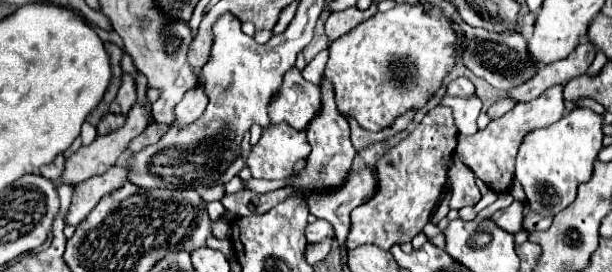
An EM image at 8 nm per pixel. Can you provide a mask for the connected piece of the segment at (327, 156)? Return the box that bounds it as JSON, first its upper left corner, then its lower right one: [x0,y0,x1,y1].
[247,77,357,193]

